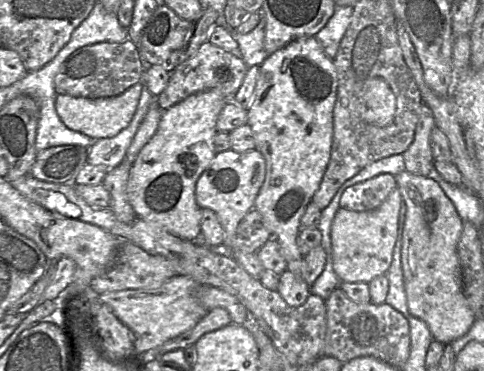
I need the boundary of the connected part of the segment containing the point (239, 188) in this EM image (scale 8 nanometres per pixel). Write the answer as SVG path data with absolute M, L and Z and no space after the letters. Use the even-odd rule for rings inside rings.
M230 149L216 154L209 167L199 177L195 187L196 203L200 209L212 210L217 215L224 230L223 243L220 248L216 249L217 251L231 254L232 241L236 234L237 226L245 215L254 208L255 199L264 182L265 174L265 160L259 151L250 150L244 153L237 153Z

